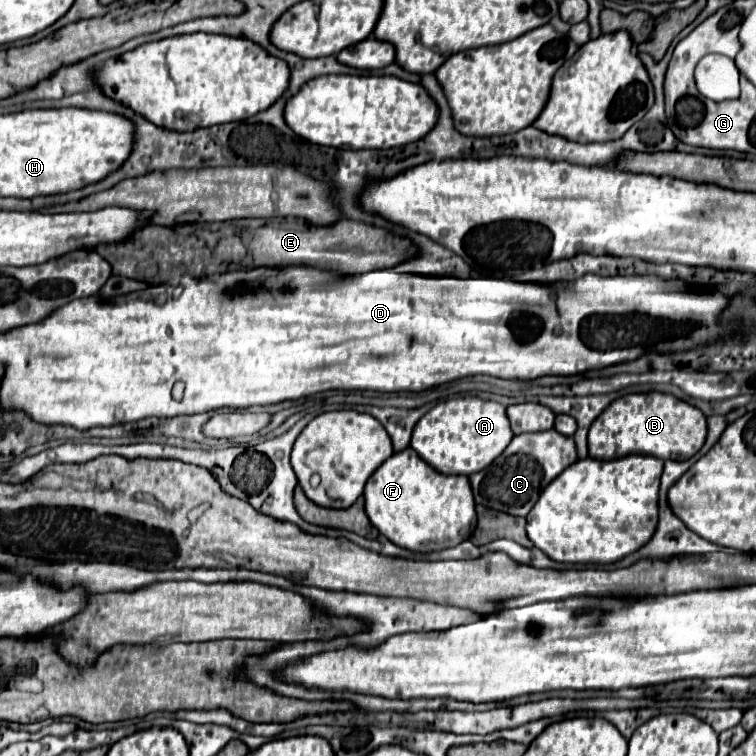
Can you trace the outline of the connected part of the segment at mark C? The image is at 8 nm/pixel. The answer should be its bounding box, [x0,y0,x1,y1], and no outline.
[470,428,578,516]

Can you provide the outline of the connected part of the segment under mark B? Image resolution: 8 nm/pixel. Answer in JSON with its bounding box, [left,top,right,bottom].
[588,392,706,460]

